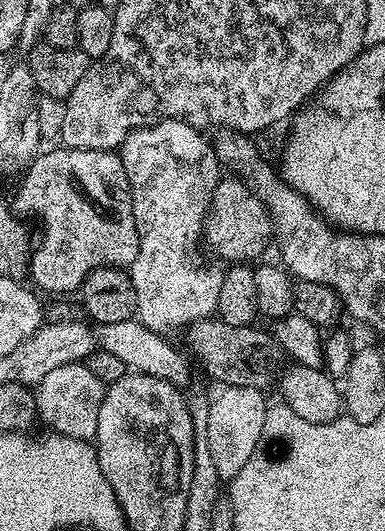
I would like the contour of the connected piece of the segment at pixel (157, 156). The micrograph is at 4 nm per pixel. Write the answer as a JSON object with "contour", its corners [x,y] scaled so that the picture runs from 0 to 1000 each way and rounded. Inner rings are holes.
{"contour":[[[413,224],[377,239],[356,239],[343,250],[332,250],[332,258],[322,264],[312,279],[317,294],[317,309],[322,311],[322,326],[332,333],[332,348],[338,350],[338,369],[343,371],[343,401],[353,416],[353,439],[364,446],[364,469],[353,476],[353,492],[338,497],[332,516],[340,525],[343,544],[351,546],[351,588],[353,601],[371,608],[384,620],[405,625],[423,635],[442,635],[449,623],[470,625],[494,614],[512,601],[540,601],[558,591],[561,586],[561,525],[545,520],[530,505],[514,497],[514,488],[504,482],[504,463],[519,458],[525,450],[525,418],[535,412],[535,395],[551,379],[551,363],[561,356],[571,335],[571,309],[561,288],[556,286],[548,264],[509,245],[499,235],[488,235],[478,228],[457,228],[455,224]]]}

